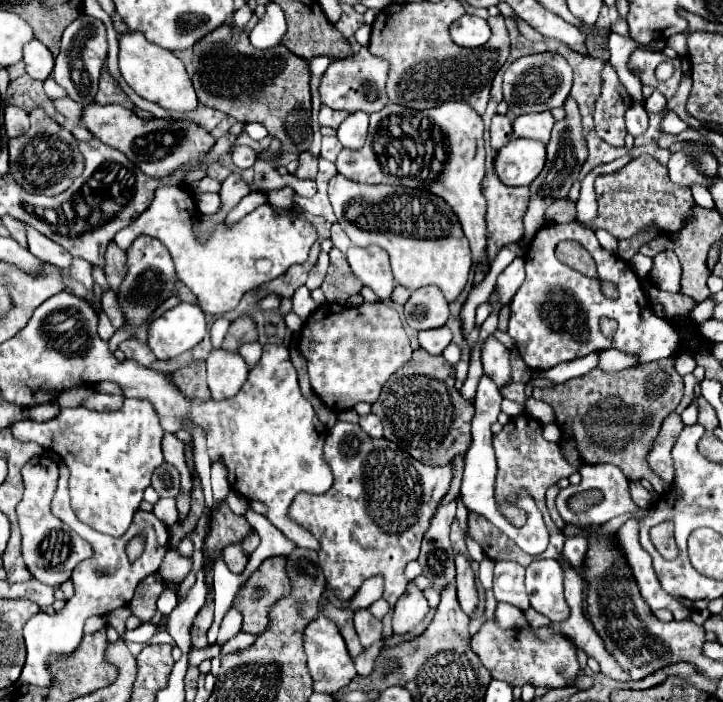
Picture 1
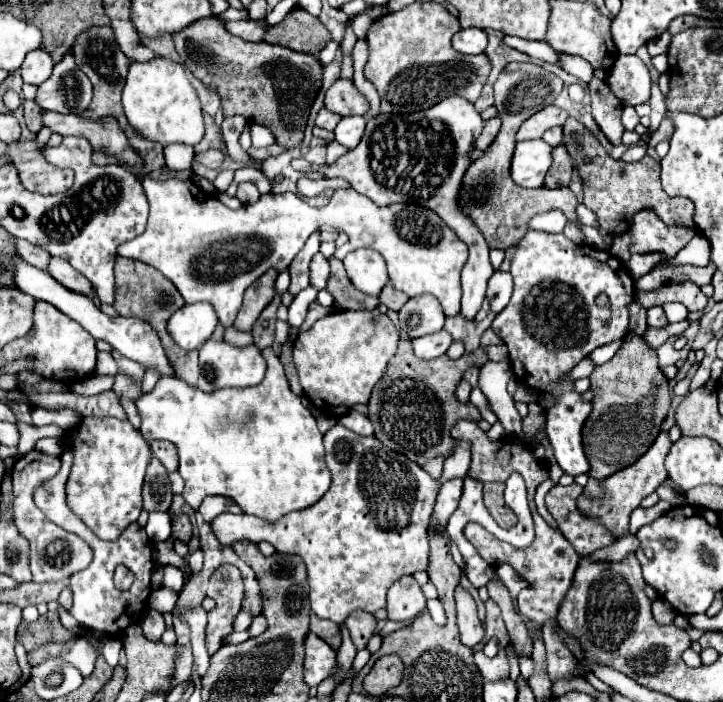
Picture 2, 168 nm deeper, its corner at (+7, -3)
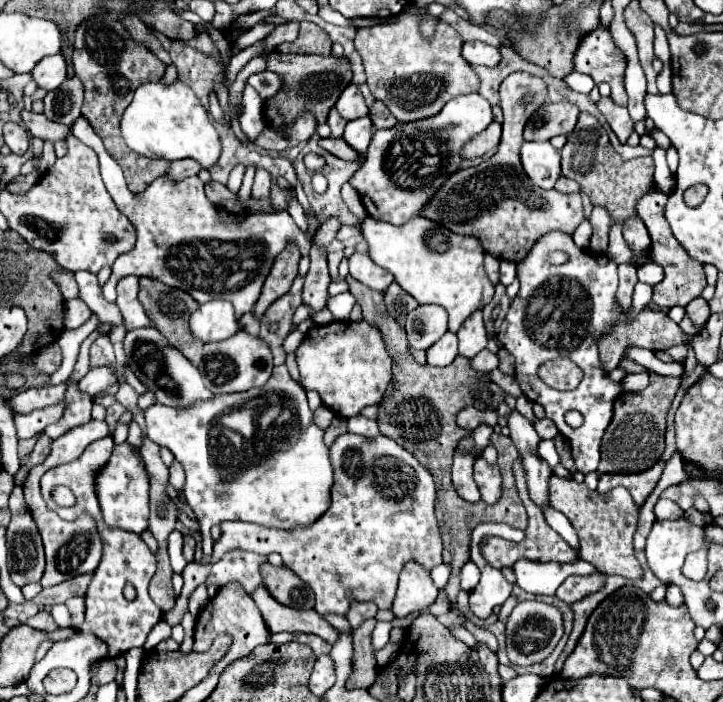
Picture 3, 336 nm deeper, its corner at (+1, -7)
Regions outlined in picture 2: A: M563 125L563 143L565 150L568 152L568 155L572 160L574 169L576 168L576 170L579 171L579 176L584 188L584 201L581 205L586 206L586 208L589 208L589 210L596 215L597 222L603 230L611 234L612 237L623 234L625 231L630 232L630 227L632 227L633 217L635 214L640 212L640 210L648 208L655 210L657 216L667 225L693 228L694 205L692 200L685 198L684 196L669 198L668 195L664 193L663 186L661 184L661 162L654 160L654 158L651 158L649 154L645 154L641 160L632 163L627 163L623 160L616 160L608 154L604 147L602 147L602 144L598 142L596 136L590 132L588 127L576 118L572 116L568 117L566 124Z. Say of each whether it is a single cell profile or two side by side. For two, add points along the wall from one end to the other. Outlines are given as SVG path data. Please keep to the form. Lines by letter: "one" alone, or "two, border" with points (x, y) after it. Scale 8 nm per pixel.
A: one

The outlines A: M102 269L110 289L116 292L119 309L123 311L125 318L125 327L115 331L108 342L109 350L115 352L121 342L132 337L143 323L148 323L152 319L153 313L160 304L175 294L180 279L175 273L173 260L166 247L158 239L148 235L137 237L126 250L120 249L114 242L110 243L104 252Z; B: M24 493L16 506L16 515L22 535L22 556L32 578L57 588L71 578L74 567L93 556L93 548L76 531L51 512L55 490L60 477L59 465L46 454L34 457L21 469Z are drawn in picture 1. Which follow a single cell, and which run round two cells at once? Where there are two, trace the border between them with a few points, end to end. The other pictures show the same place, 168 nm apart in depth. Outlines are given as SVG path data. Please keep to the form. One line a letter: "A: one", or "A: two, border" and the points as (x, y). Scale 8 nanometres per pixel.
A: two, border (126, 250), (125, 273), (116, 291)
B: one

